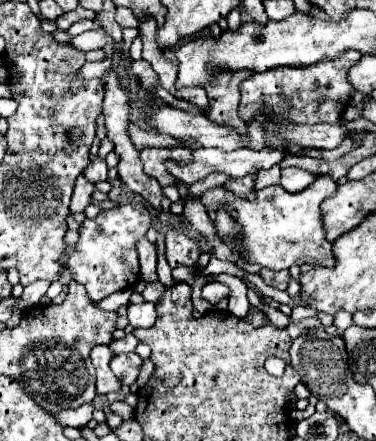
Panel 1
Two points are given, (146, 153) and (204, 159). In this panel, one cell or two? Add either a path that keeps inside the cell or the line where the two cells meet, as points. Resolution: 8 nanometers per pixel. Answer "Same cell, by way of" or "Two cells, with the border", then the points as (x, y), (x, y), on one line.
Two cells, with the border (177, 181), (166, 171), (164, 161), (176, 160), (188, 162), (190, 161), (192, 149)

